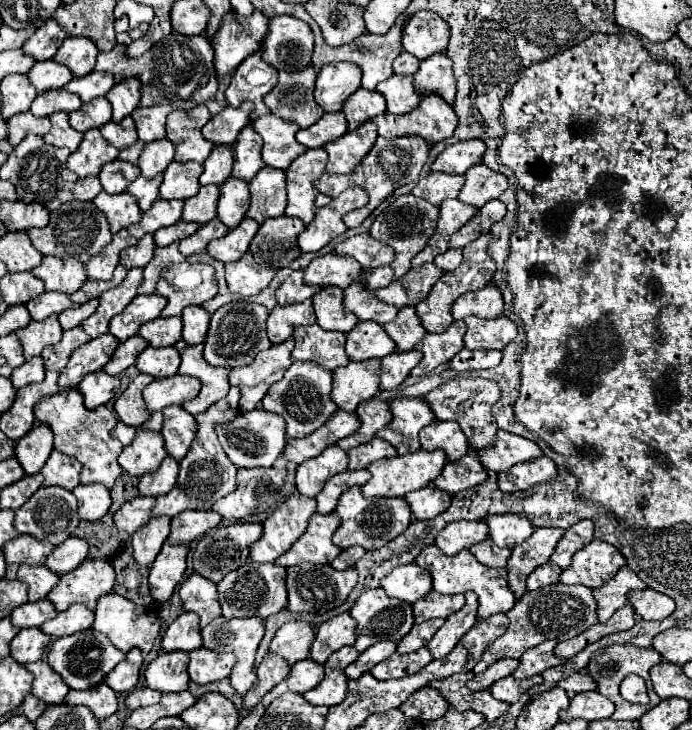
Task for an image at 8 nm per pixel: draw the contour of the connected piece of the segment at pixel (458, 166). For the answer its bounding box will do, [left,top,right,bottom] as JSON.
[431,139,485,175]

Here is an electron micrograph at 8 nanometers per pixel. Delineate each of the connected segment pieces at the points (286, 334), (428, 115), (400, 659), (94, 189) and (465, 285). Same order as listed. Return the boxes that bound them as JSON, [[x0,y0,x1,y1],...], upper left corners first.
[[267,299,315,345],[373,93,457,145],[371,647,433,681],[71,177,101,201],[415,233,495,333]]

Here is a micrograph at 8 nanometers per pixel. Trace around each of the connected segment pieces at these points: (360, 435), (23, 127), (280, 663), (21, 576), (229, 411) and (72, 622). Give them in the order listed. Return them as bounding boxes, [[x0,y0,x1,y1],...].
[[337,397,391,451],[7,111,51,147],[243,653,289,711],[17,565,59,601],[151,387,239,517],[41,605,95,639]]

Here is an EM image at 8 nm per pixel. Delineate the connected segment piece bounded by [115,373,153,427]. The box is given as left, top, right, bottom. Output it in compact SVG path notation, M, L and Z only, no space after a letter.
M137 375L129 387L119 395L119 399L115 401L115 411L119 413L119 419L125 423L125 425L131 425L131 427L139 427L143 425L147 419L149 419L149 409L145 407L145 401L143 401L143 395L141 391L153 381L151 375Z

